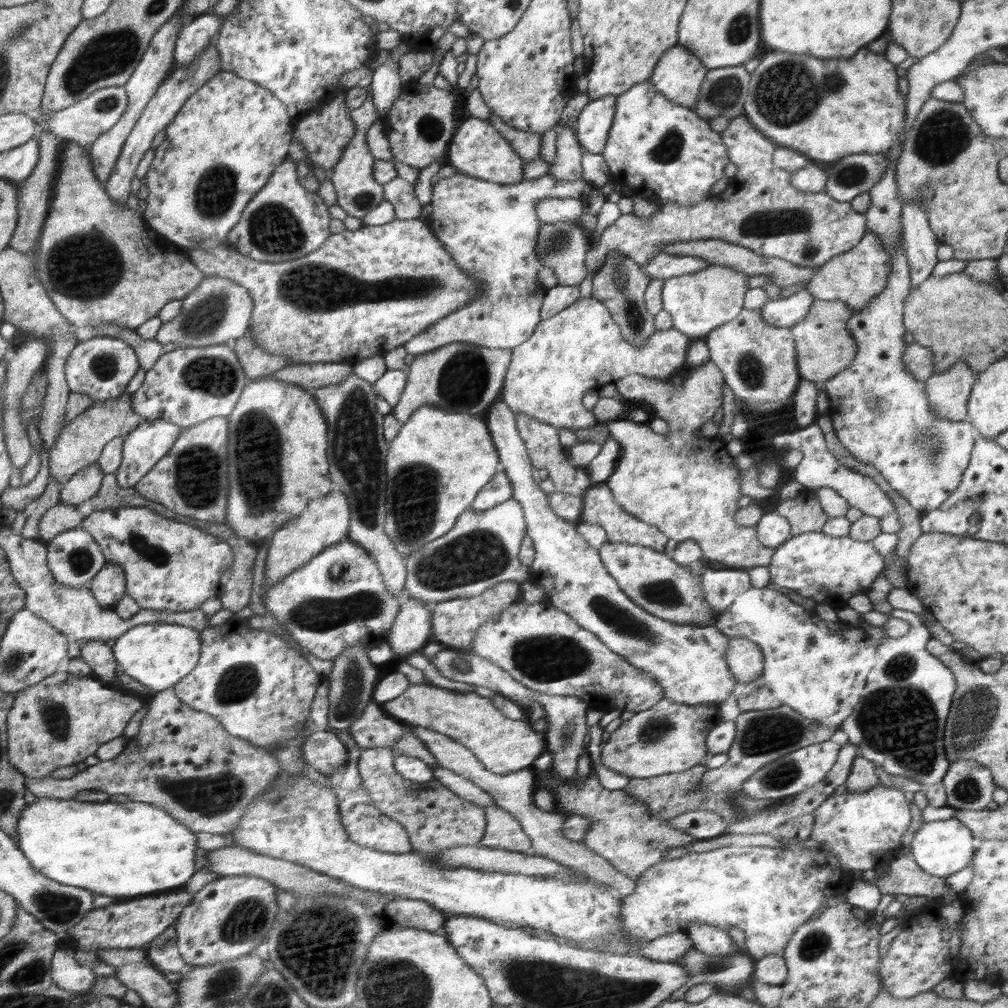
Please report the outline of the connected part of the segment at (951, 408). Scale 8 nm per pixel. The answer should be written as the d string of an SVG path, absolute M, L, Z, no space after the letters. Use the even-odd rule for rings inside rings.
M954 364L950 370L924 380L933 413L954 422L968 419L967 402L976 381L977 374L966 364Z

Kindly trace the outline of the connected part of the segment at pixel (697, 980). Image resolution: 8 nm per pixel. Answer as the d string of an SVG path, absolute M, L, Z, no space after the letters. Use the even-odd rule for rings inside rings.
M693 946L682 958L673 961L682 965L684 970L689 974L689 977L688 982L684 983L684 986L671 994L672 998L679 1001L688 989L698 984L710 984L712 988L715 988L719 992L730 992L732 994L742 988L752 988L753 982L755 981L755 977L753 976L755 961L746 952L733 951L724 956L714 956L704 954Z

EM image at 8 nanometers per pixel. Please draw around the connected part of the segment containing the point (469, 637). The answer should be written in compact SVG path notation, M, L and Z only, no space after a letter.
M502 581L478 596L453 598L433 604L431 639L436 638L443 646L470 650L476 633L491 618L495 618L519 600L518 594L521 592L519 585L516 581Z

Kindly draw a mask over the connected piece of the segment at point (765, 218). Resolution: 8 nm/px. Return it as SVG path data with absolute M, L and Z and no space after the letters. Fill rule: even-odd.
M744 114L734 117L727 128L721 132L728 158L738 167L734 178L730 179L727 188L698 204L664 204L649 218L640 218L635 214L621 214L610 226L602 232L600 240L592 245L586 254L587 272L600 271L604 265L604 257L610 251L620 251L628 259L646 266L652 258L658 258L659 246L668 246L676 242L692 242L706 240L722 240L743 248L752 250L764 257L780 258L796 266L816 269L842 255L860 243L867 232L865 213L856 212L849 202L838 202L824 191L802 192L791 186L792 172L778 168L772 157L777 147L768 137L765 137Z

